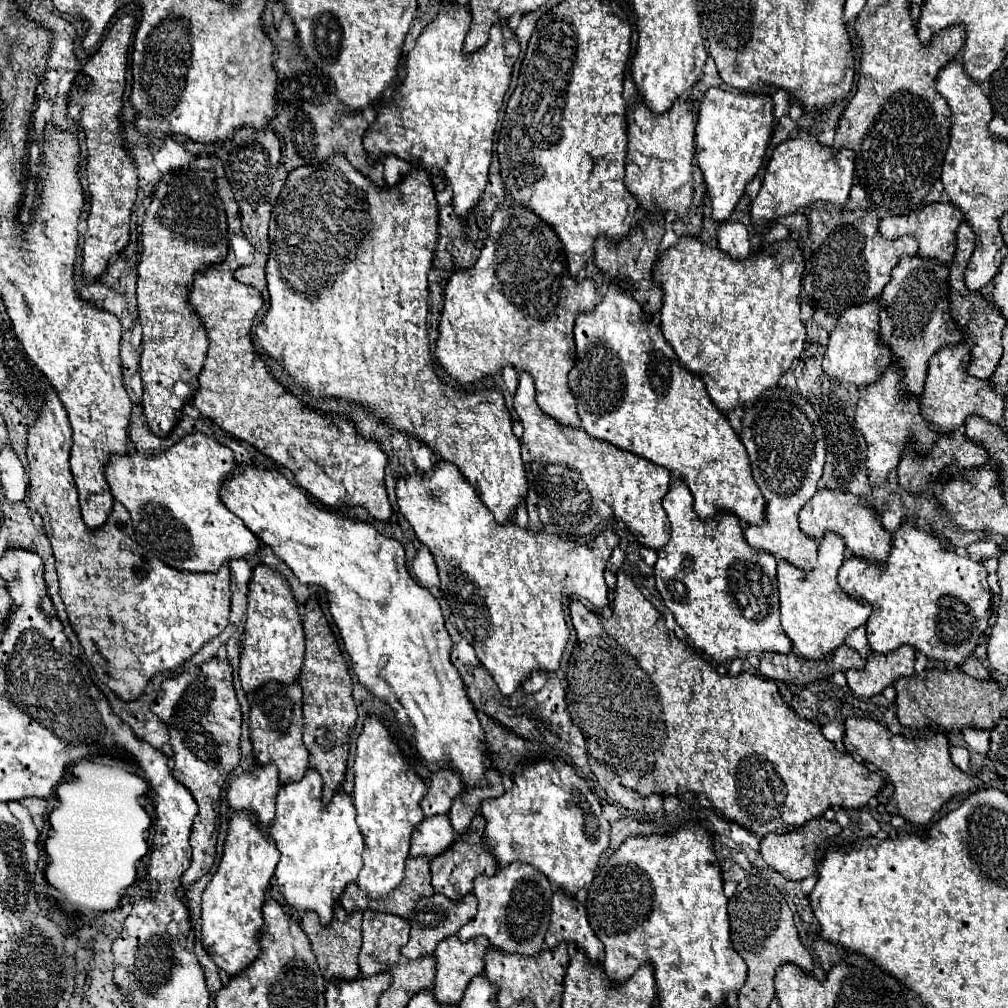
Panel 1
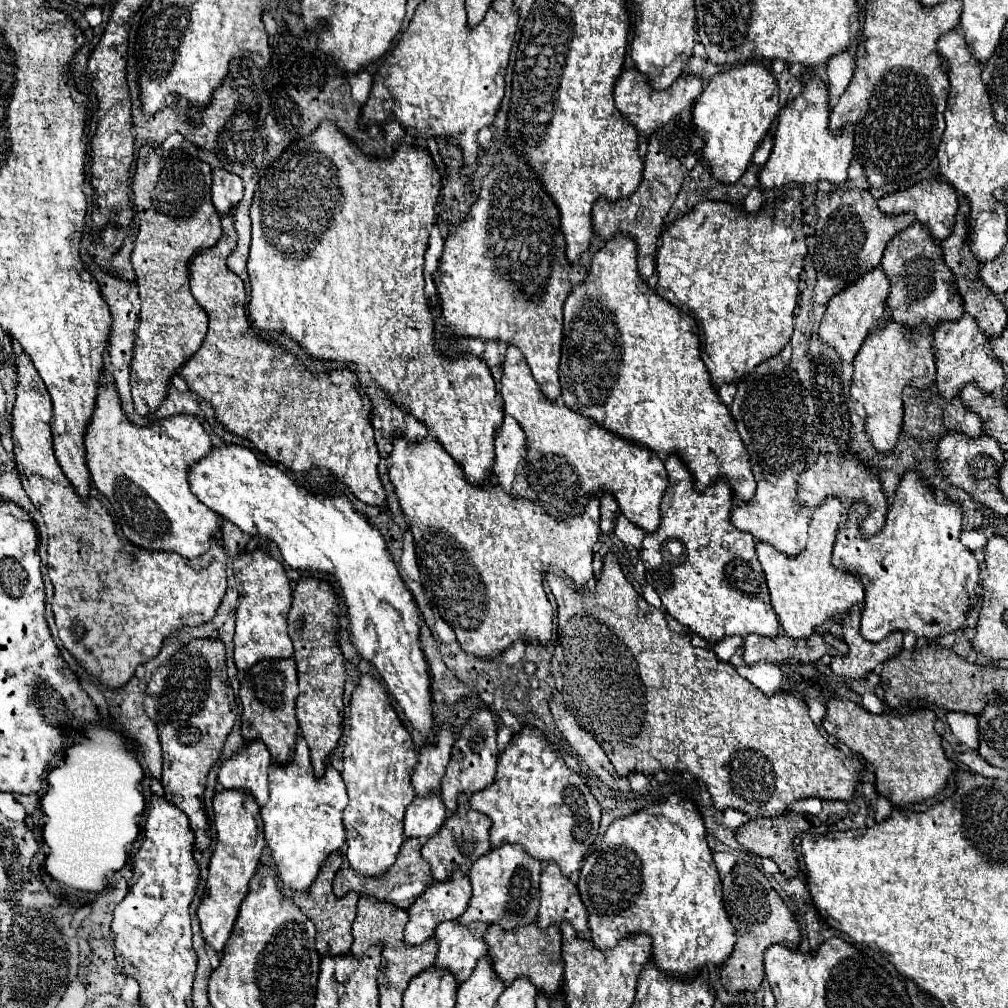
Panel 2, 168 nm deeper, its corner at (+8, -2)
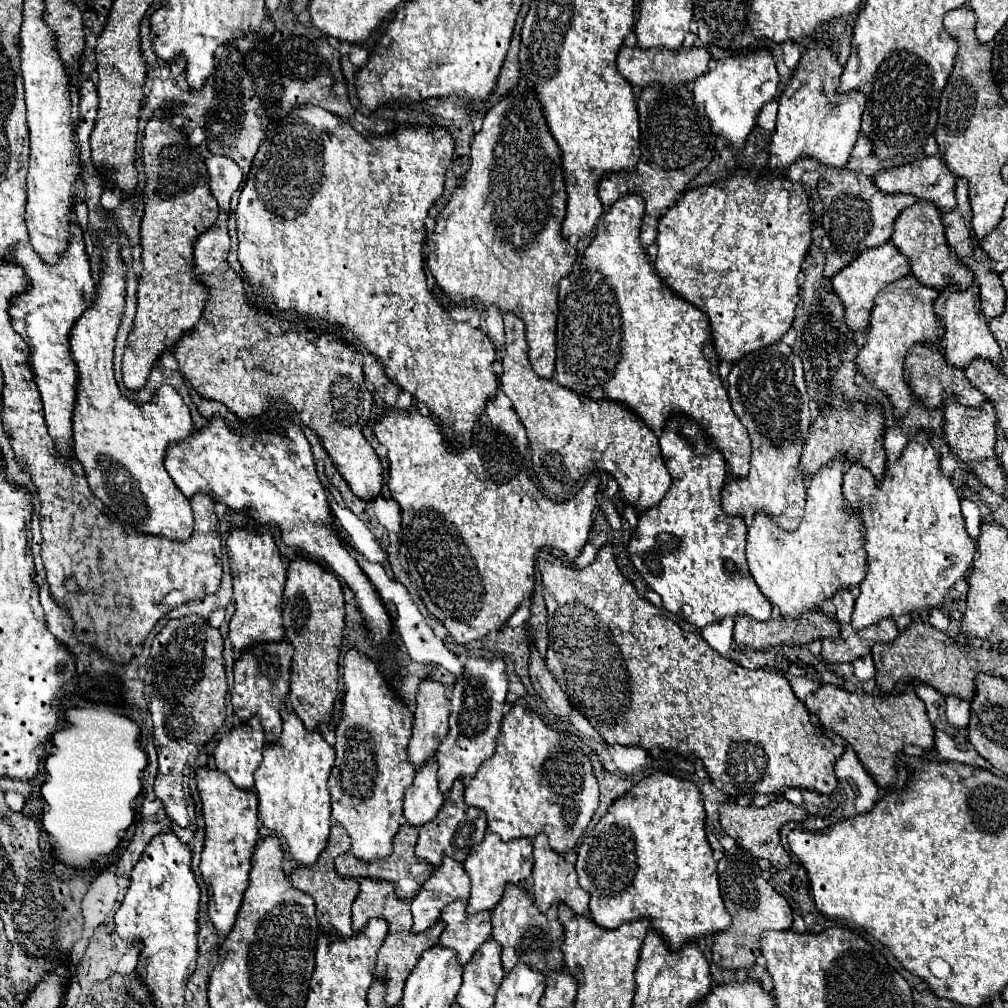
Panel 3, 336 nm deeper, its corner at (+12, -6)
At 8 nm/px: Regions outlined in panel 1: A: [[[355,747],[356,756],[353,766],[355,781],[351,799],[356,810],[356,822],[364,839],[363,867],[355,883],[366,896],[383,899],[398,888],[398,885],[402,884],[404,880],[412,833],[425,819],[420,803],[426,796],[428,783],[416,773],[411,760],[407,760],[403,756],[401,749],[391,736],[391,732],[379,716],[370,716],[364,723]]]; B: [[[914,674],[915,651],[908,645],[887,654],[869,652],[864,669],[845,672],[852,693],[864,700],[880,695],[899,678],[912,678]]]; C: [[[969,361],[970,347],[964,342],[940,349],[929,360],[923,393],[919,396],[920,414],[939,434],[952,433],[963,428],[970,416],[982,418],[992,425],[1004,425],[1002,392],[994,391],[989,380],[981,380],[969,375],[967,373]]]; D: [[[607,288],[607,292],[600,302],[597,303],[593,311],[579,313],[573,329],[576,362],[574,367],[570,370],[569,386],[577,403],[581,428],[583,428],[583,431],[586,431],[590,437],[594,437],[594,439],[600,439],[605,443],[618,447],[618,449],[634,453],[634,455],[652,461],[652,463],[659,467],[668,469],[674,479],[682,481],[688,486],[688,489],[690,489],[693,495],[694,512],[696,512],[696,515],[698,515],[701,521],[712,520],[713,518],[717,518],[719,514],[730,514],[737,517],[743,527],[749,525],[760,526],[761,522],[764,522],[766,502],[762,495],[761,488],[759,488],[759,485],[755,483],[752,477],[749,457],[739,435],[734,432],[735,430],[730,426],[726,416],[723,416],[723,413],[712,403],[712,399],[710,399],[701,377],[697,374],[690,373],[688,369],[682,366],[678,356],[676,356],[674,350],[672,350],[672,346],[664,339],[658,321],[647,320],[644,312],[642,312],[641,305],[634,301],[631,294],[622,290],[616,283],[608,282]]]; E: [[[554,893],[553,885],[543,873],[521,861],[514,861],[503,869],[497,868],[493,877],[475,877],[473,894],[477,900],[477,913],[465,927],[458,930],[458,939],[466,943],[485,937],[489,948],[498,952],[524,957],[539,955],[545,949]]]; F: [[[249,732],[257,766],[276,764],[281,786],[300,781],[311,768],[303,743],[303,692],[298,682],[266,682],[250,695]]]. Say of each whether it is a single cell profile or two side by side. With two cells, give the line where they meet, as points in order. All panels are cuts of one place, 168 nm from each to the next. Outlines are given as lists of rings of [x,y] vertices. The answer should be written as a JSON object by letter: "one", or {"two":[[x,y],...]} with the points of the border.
{"A":"one","B":"one","C":"one","D":"one","E":"one","F":"one"}

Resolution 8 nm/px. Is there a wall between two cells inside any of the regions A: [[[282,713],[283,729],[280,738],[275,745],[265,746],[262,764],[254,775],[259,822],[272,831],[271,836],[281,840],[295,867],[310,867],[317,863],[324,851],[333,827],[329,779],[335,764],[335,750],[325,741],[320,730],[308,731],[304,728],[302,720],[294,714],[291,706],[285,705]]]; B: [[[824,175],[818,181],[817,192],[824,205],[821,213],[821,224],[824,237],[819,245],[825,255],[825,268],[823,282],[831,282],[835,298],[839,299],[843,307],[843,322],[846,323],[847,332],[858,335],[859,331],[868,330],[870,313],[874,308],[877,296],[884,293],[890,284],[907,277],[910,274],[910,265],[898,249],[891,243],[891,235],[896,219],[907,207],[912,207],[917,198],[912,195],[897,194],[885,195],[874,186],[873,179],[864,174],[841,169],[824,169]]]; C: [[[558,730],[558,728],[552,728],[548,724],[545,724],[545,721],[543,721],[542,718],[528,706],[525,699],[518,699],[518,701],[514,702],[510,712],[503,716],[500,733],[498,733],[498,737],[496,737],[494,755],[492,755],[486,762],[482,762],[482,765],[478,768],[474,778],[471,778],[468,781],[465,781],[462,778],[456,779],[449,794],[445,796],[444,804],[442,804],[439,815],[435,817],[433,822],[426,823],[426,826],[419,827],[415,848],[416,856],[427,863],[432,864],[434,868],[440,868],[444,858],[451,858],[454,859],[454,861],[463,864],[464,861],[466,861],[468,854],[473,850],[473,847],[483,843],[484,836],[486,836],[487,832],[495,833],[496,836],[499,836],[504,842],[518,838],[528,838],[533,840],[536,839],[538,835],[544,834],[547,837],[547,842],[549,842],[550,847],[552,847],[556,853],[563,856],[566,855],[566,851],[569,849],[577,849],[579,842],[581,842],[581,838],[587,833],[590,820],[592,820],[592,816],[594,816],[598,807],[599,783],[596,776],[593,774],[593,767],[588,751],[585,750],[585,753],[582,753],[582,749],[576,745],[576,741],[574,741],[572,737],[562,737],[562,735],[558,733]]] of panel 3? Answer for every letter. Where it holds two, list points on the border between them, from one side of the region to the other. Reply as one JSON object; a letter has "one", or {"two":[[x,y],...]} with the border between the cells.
{"A":"one","B":{"two":[[890,242],[888,241],[871,249],[866,249],[844,266],[831,281]]},"C":{"two":[[466,781],[462,796],[463,800],[468,806],[475,806],[484,813],[487,831]]}}

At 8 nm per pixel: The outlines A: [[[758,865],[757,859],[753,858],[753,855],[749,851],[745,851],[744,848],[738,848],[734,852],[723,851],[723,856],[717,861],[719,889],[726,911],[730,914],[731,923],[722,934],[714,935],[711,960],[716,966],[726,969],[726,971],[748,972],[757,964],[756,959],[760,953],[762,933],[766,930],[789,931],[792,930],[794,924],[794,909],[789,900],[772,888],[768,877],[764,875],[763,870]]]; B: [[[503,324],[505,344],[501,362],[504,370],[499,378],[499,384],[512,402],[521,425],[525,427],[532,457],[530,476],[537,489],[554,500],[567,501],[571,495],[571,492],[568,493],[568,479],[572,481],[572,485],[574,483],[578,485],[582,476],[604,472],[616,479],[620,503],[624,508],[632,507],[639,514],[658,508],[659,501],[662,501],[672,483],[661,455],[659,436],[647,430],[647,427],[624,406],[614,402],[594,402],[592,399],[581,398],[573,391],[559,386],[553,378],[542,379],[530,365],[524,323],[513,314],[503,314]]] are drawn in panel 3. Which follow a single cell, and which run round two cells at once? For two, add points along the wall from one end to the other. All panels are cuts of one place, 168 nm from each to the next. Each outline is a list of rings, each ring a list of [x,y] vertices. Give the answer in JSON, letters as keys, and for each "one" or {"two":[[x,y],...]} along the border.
{"A":"one","B":"one"}

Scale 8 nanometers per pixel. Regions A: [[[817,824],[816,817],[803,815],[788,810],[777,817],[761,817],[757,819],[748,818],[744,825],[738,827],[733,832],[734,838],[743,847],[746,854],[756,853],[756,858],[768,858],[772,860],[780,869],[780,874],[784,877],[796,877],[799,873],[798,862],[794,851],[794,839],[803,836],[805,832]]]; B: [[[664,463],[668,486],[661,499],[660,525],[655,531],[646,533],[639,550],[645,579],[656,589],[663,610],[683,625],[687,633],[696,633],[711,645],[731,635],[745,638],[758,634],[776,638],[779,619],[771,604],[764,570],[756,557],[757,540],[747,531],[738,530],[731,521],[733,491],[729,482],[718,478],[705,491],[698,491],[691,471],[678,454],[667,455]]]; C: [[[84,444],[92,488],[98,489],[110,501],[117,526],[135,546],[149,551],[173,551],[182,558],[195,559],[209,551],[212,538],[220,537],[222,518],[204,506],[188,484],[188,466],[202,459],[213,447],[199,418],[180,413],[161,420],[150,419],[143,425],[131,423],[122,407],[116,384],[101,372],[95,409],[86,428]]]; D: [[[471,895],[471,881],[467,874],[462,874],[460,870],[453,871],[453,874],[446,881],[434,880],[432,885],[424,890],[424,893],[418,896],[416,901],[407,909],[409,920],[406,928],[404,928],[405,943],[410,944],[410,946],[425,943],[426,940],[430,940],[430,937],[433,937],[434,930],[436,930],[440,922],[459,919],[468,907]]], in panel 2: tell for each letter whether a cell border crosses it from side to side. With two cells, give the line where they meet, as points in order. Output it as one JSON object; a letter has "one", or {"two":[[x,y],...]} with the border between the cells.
{"A":"one","B":"one","C":"one","D":"one"}

